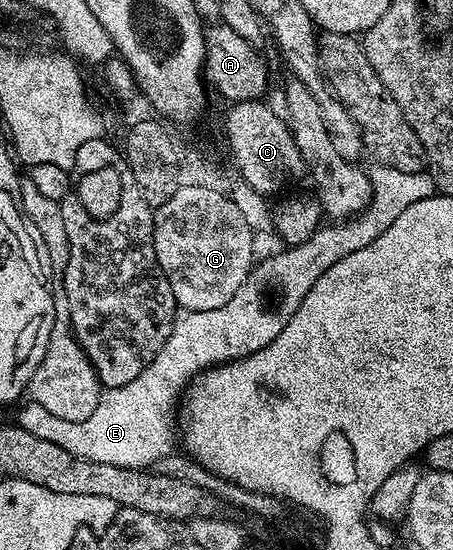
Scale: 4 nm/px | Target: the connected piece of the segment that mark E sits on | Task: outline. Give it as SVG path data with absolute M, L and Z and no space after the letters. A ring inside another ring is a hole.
M379 162L373 166L368 171L373 196L361 214L351 216L341 223L329 224L330 227L321 226L302 244L289 246L283 249L284 251L264 260L261 258L251 268L244 285L236 289L236 294L226 304L220 305L220 309L179 310L174 316L172 333L168 333L168 341L164 341L160 353L156 353L154 360L146 364L144 373L128 381L128 385L103 390L96 409L92 409L92 417L84 421L60 421L60 417L52 417L48 409L30 401L27 402L27 407L16 416L18 426L28 429L28 433L36 437L44 437L44 441L52 441L52 445L60 445L60 449L68 449L68 453L76 453L76 457L88 457L88 461L104 461L104 465L121 467L153 468L155 466L153 463L160 462L173 449L174 439L176 443L176 412L180 407L180 396L201 371L206 371L219 363L231 363L237 359L243 359L264 349L264 345L272 345L272 341L276 341L276 336L280 334L280 329L284 329L292 313L300 309L300 301L304 301L308 290L332 265L336 265L341 258L348 257L349 253L356 253L357 250L370 245L400 217L400 214L404 213L405 209L417 201L426 200L428 196L437 192L437 187L427 172L407 173ZM270 289L278 289L278 304L274 308L270 308Z

